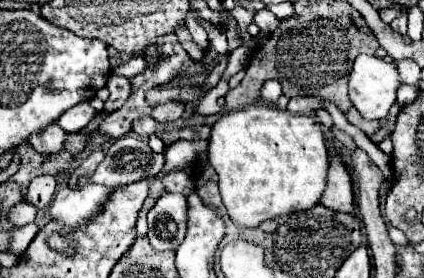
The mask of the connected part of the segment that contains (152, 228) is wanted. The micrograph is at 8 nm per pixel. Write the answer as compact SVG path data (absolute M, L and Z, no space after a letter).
M162 195L148 213L148 239L156 251L176 249L186 233L186 197Z

